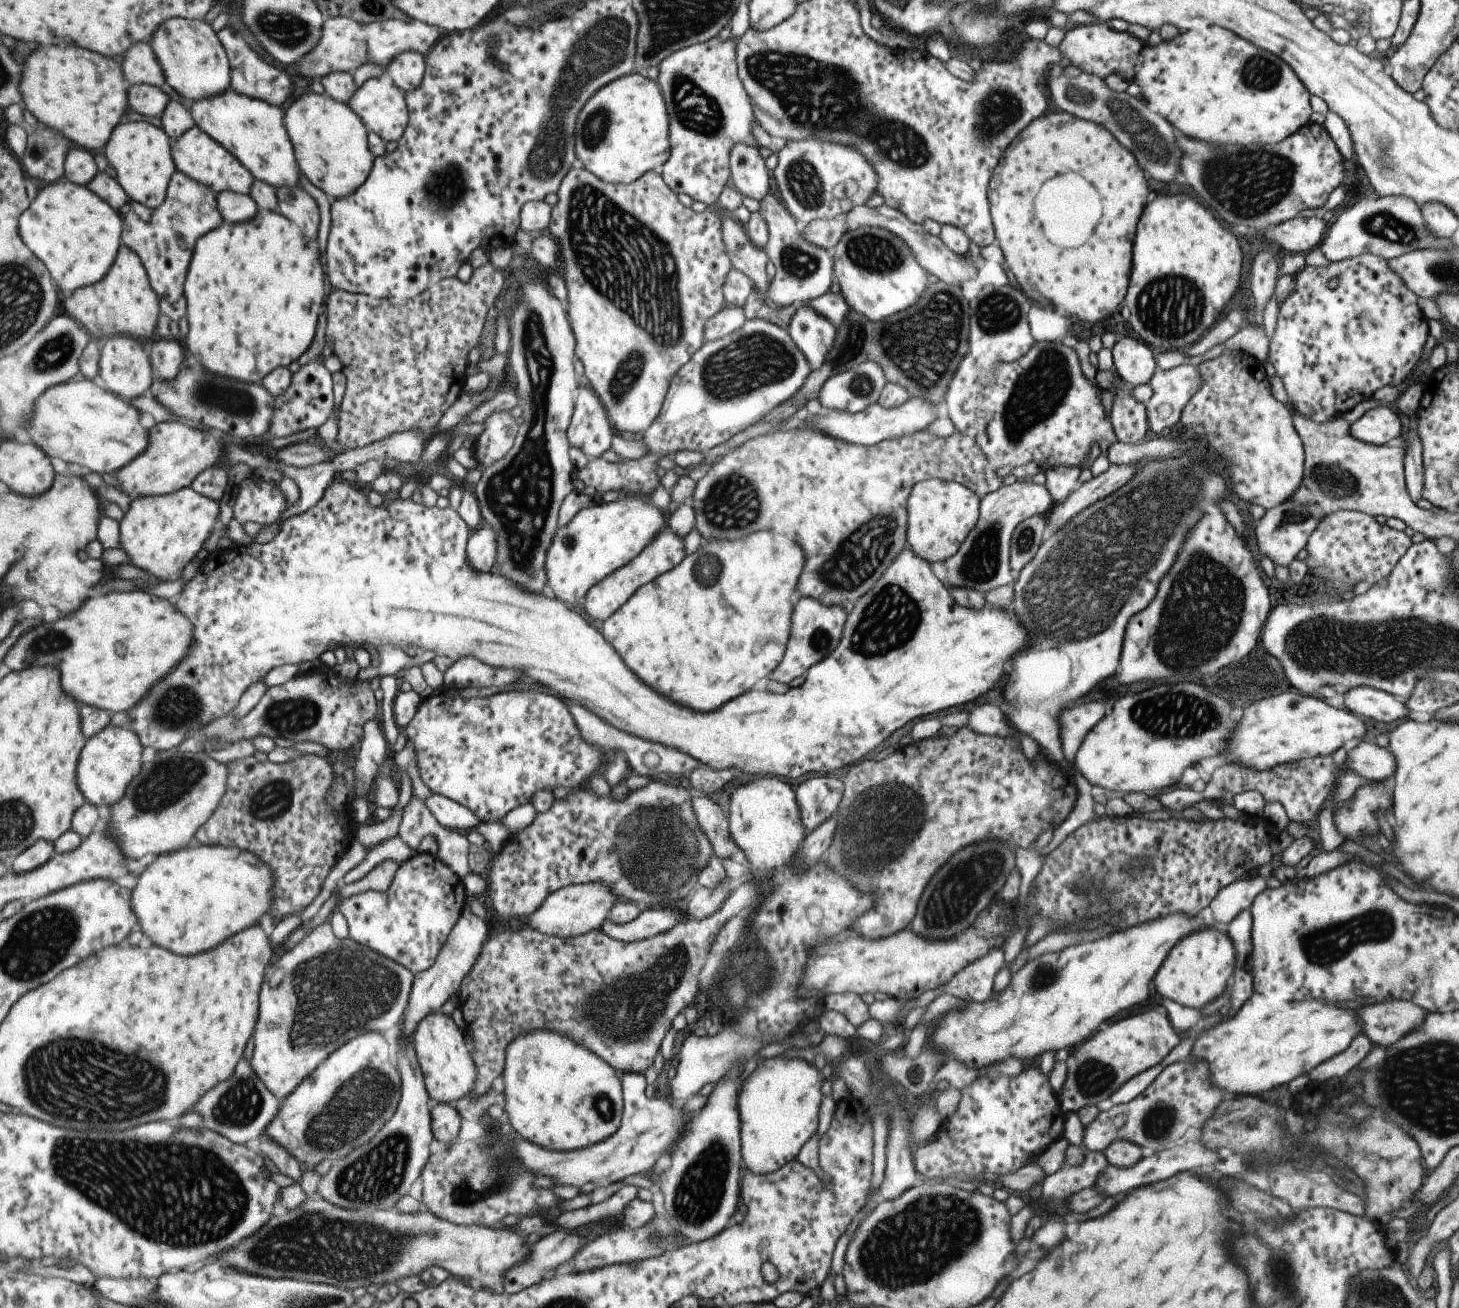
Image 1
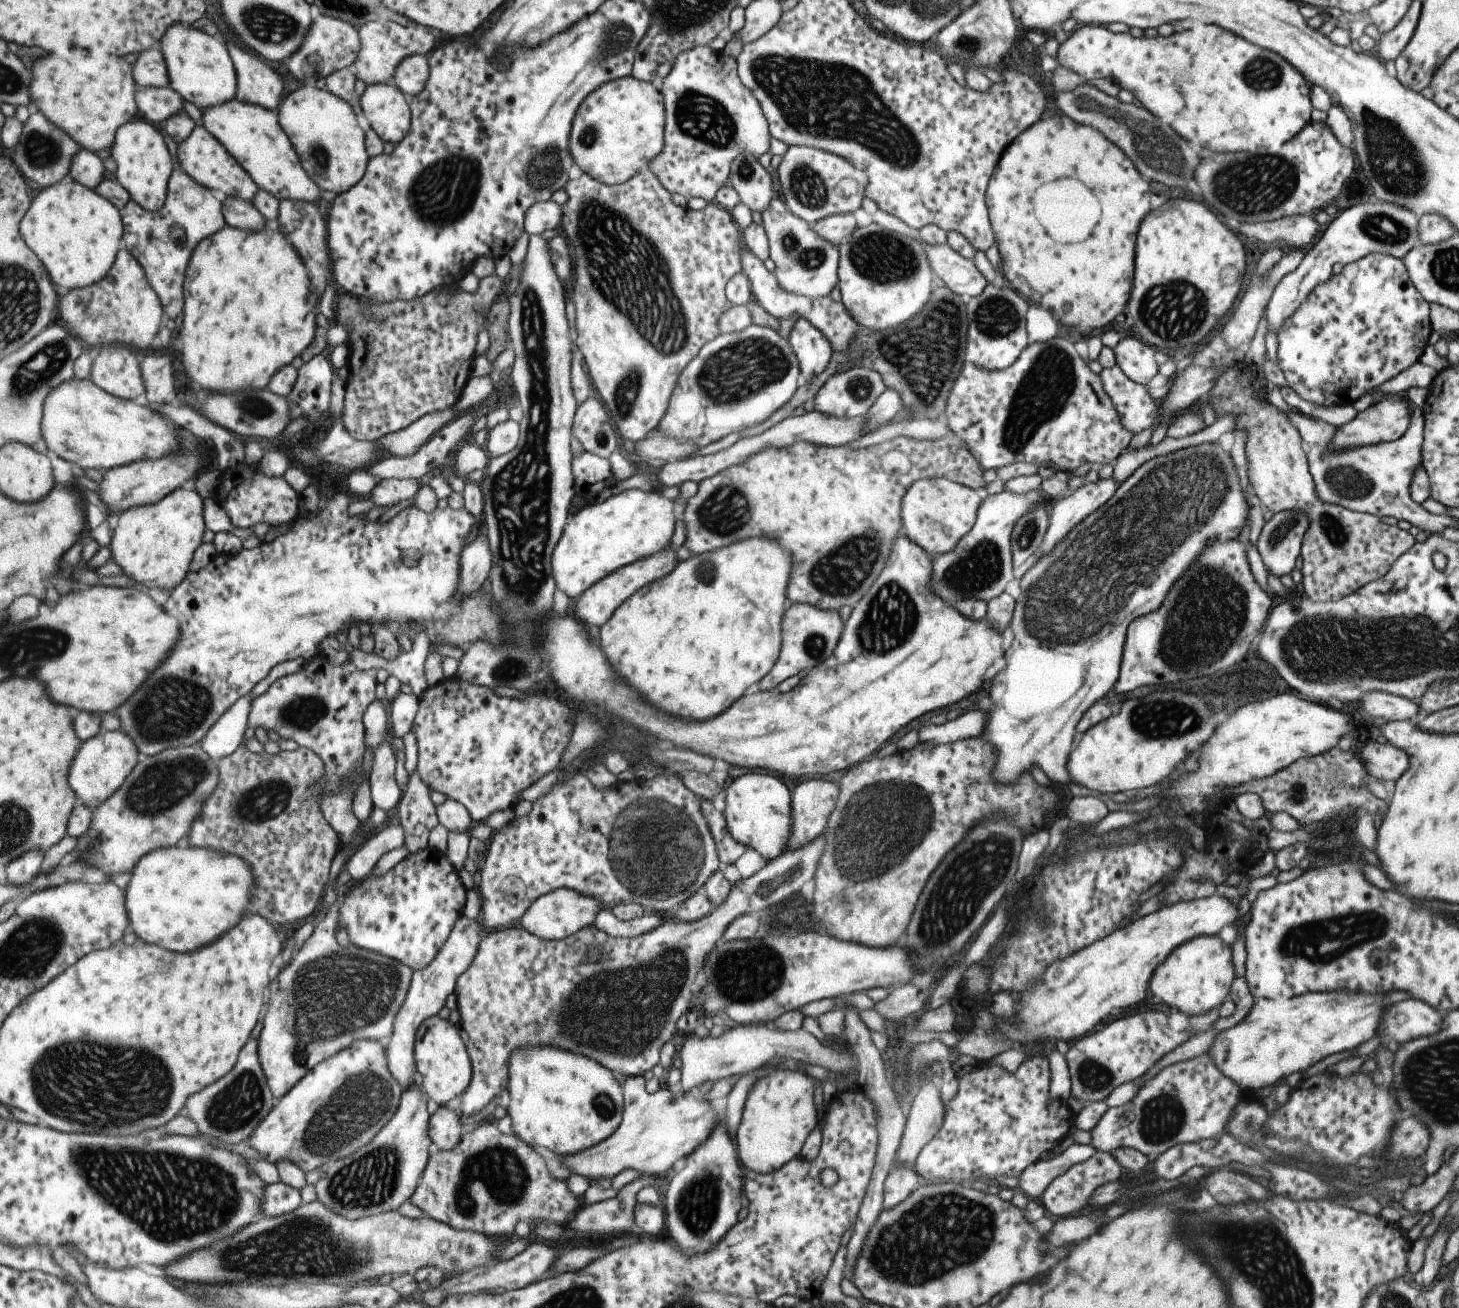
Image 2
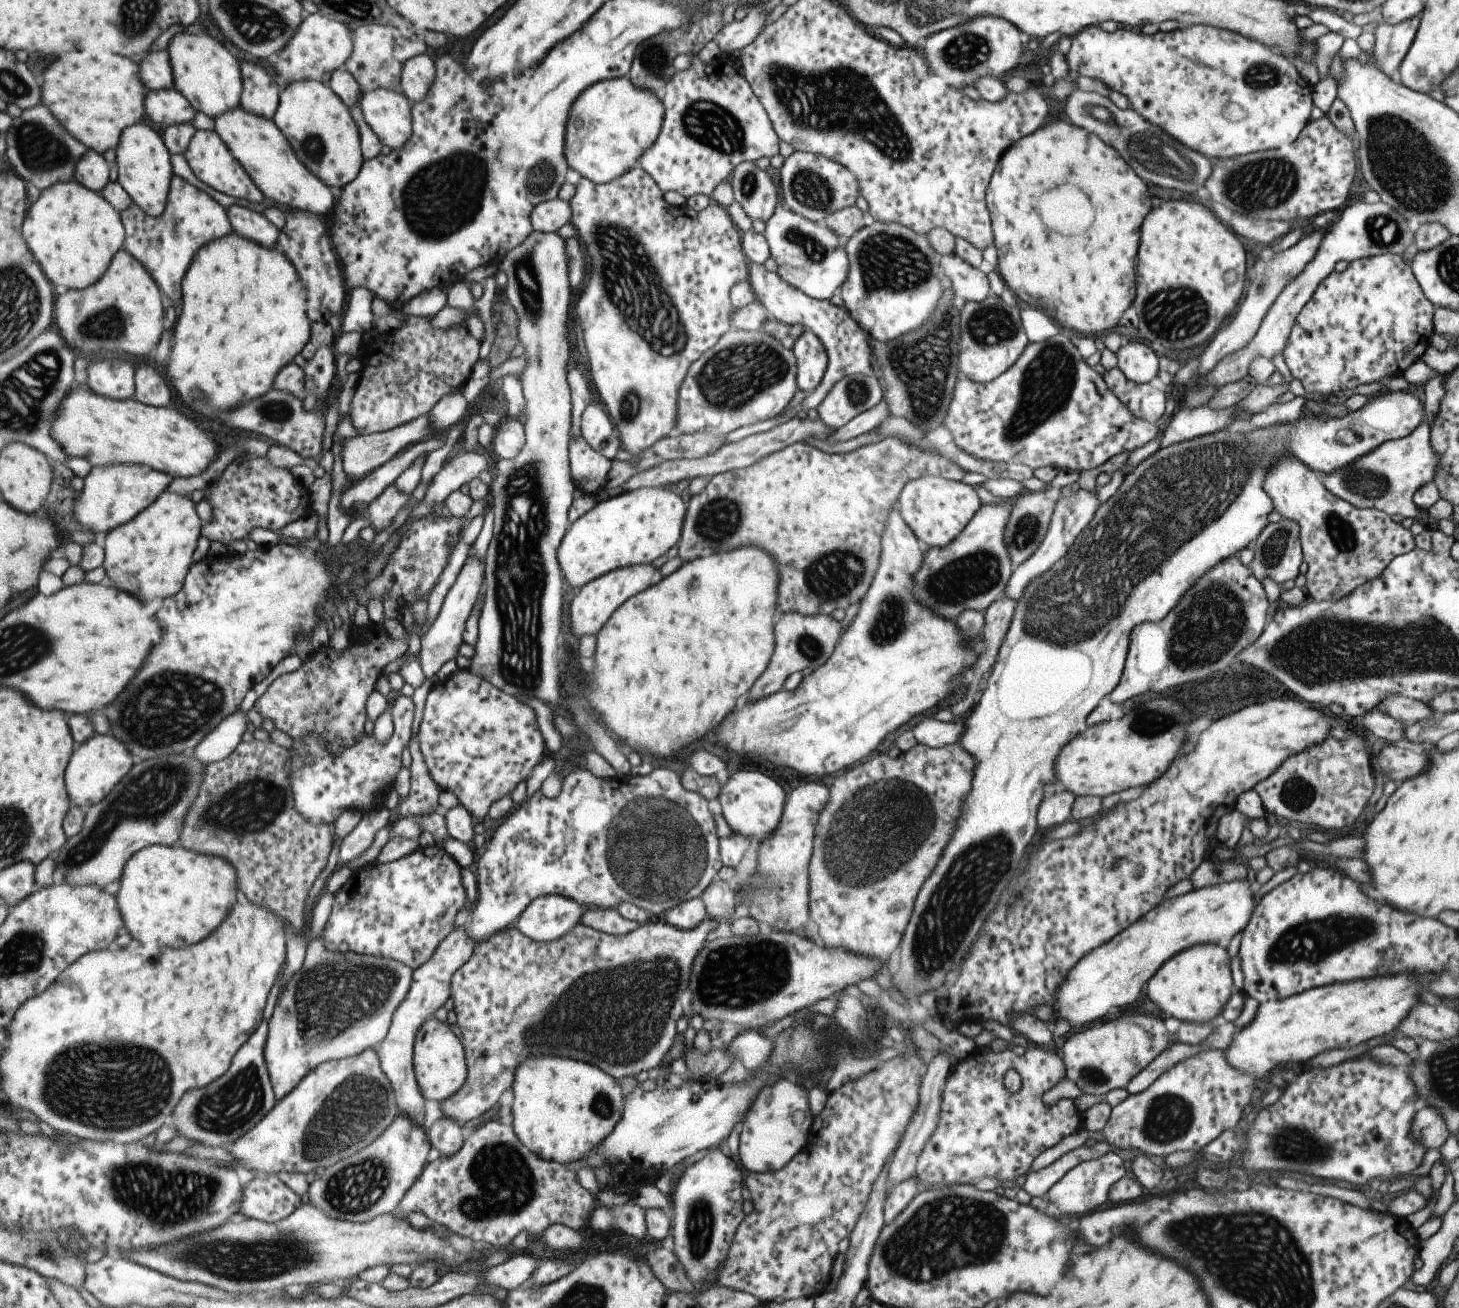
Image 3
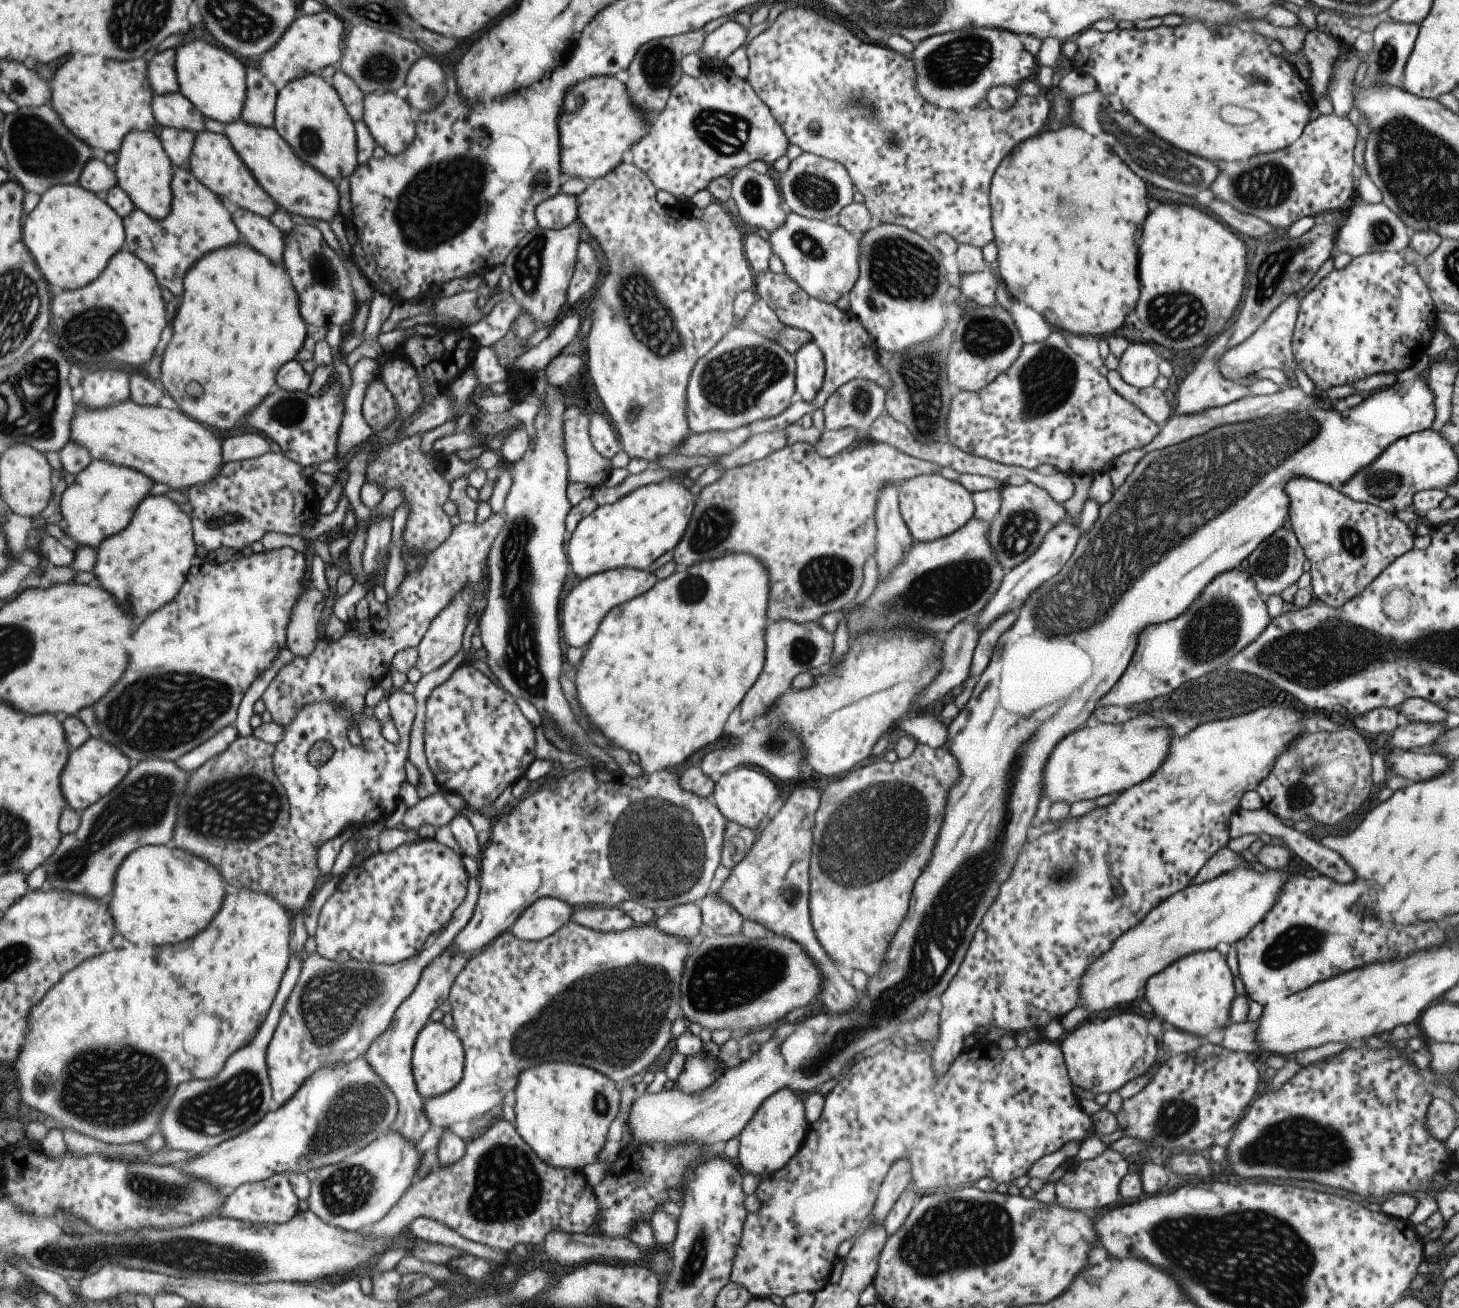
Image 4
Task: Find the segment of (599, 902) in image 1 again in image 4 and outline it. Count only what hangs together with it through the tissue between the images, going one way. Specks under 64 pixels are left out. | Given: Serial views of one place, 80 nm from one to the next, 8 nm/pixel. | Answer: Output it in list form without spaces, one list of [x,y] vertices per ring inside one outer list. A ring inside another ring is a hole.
[[[541,897],[532,902],[512,922],[510,931],[524,941],[538,941],[551,936],[570,921],[573,909],[555,897]]]

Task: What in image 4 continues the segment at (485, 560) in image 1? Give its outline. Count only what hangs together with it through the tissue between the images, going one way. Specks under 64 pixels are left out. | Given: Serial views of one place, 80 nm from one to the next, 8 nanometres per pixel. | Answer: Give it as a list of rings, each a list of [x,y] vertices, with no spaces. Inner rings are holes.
[[[465,585],[462,591],[457,591],[448,605],[445,605],[429,623],[425,634],[421,637],[419,644],[416,646],[418,657],[415,668],[422,674],[430,673],[431,670],[437,670],[443,666],[447,660],[455,656],[461,649],[461,640],[463,640],[463,632],[468,621],[468,610],[472,602],[472,588]]]

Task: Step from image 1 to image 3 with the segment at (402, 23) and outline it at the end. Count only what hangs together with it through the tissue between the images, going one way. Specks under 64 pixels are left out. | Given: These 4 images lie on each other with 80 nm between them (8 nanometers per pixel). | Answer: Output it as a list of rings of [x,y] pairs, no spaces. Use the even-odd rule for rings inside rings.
[[[368,23],[354,28],[352,37],[352,53],[343,68],[358,82],[363,90],[378,88],[395,88],[398,85],[402,64],[415,55],[425,54],[429,48],[417,40],[415,34],[409,38],[402,36],[397,28],[390,25]]]

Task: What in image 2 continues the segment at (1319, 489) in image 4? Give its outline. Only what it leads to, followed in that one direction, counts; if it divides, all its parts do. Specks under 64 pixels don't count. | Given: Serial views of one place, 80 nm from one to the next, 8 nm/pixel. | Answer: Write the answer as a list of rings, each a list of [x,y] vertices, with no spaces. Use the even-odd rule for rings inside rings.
[[[1237,361],[1223,368],[1224,371],[1221,371],[1214,380],[1212,387],[1193,404],[1192,411],[1199,410],[1201,412],[1203,406],[1209,406],[1214,412],[1215,420],[1223,414],[1229,414],[1229,412],[1233,414],[1235,416],[1234,431],[1247,430],[1244,453],[1247,463],[1248,492],[1255,494],[1261,500],[1260,504],[1264,510],[1276,513],[1297,509],[1300,510],[1300,514],[1305,516],[1303,521],[1308,525],[1300,544],[1301,586],[1303,586],[1305,596],[1313,602],[1336,601],[1350,595],[1368,582],[1381,578],[1395,560],[1413,546],[1413,543],[1416,542],[1413,537],[1407,531],[1397,528],[1396,525],[1380,522],[1379,517],[1375,515],[1358,513],[1342,506],[1322,503],[1315,494],[1314,482],[1308,471],[1306,454],[1302,449],[1297,429],[1285,417],[1285,413],[1266,401],[1262,382],[1246,363]]]

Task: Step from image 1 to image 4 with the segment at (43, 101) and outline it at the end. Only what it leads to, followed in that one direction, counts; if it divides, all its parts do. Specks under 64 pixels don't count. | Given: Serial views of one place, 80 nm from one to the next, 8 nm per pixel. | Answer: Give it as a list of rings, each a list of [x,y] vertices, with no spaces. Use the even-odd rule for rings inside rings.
[[[185,34],[165,38],[157,46],[155,54],[149,54],[149,64],[143,58],[125,62],[113,62],[109,58],[95,62],[85,56],[71,58],[71,62],[65,62],[51,80],[51,104],[71,132],[79,139],[83,138],[83,142],[94,148],[96,153],[118,153],[127,133],[135,129],[148,131],[158,123],[153,110],[155,90],[149,78],[150,59],[165,49],[174,48]]]

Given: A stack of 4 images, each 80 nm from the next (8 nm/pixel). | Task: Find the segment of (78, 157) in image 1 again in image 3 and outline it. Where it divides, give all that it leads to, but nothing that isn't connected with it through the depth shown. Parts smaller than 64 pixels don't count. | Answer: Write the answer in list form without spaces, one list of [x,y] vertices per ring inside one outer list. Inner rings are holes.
[[[89,149],[78,162],[74,179],[89,187],[91,190],[101,192],[109,182],[111,168],[100,152]]]

